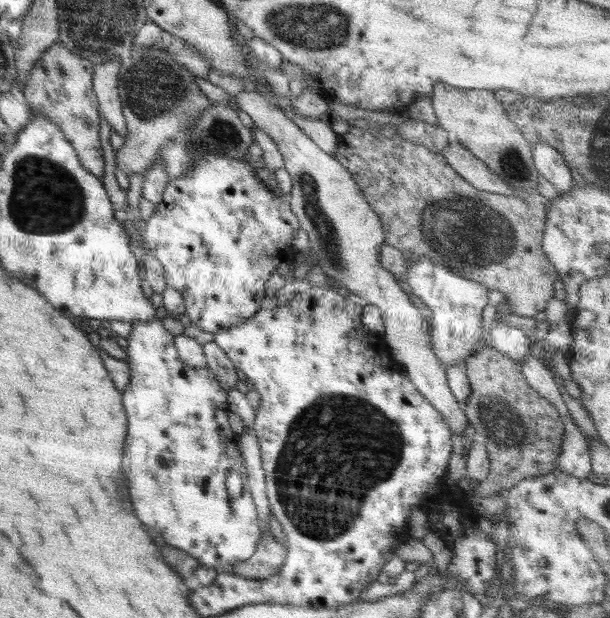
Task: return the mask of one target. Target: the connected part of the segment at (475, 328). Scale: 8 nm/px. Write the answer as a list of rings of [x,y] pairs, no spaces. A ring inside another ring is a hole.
[[[422,256],[410,265],[404,283],[410,285],[412,293],[416,294],[424,305],[432,311],[429,323],[431,344],[436,357],[444,368],[452,364],[462,364],[482,346],[490,347],[486,339],[488,330],[482,326],[482,310],[488,305],[489,289],[474,280],[467,280],[447,267]]]

